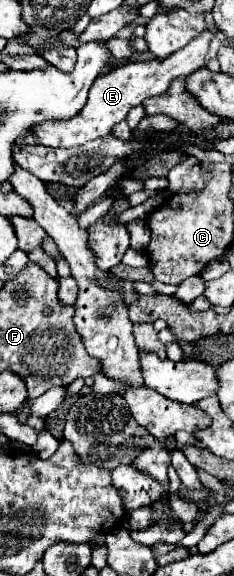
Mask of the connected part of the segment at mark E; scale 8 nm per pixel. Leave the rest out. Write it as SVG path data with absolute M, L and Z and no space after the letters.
M205 30L201 36L197 36L193 42L189 42L183 50L177 50L175 54L171 54L165 60L151 60L151 62L129 62L121 68L113 68L109 74L99 76L95 80L95 84L91 86L89 92L89 100L83 106L83 110L65 122L43 122L35 128L35 136L39 138L41 144L49 146L49 148L71 148L71 146L81 146L89 140L107 136L113 126L121 120L127 118L129 110L133 106L139 106L145 98L151 96L159 96L163 94L171 82L179 76L189 76L191 72L195 72L203 62L205 62L205 54L209 48L209 42L215 38L213 32Z

